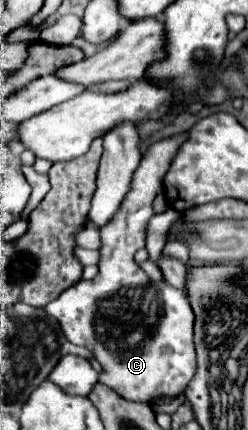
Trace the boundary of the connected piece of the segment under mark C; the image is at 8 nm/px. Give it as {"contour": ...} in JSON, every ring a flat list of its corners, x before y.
{"contour":[[180,132,170,138,162,138,152,142,150,148,142,154,140,166,134,170,132,184,128,194,124,196,118,212,112,220,100,228,100,272,92,280,80,280,74,286,66,288,54,302,46,306,48,316,56,318,62,326,64,336,68,342,76,346,90,348,96,360,102,364,104,372,100,374,100,382,112,386,120,396,130,398,134,402,152,402,156,396,176,396,180,394,196,372,196,354,192,342,192,328,194,328,194,314,188,302,188,296,182,290,172,288,166,282,152,282,148,274,134,262,134,252,144,248,146,244,146,228,148,220,152,218,152,198,164,192,164,174,172,164,180,144,188,138,188,132]]}

